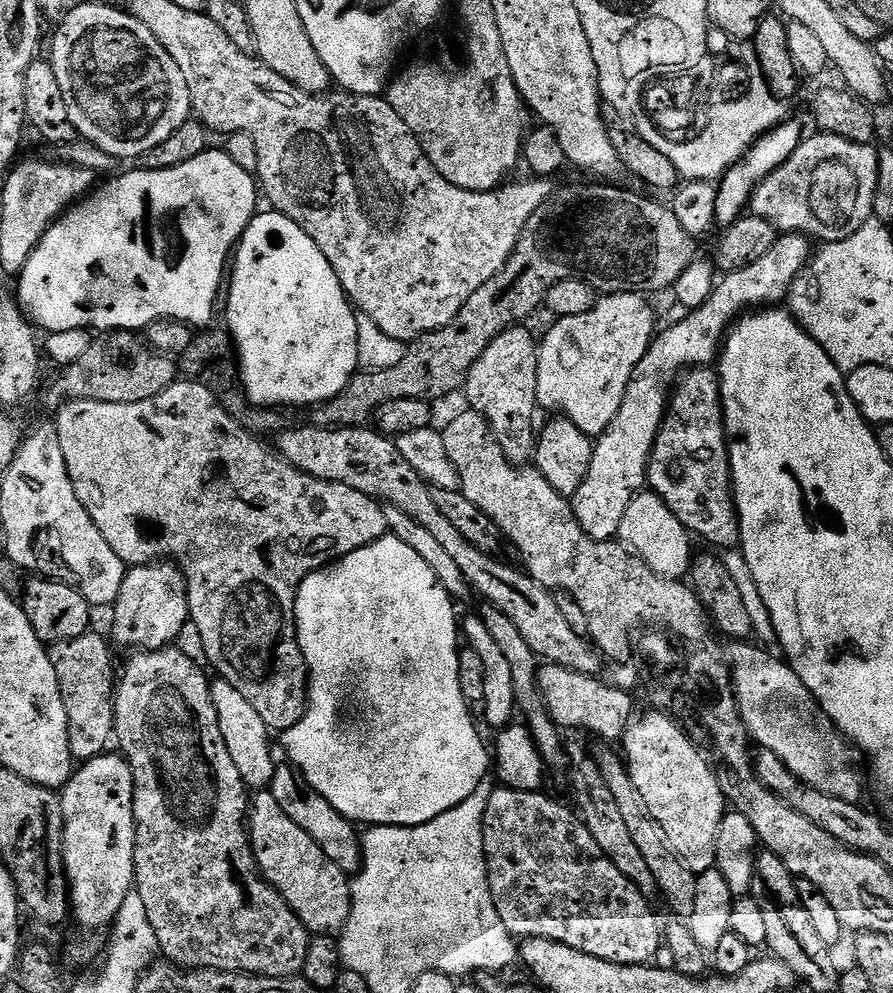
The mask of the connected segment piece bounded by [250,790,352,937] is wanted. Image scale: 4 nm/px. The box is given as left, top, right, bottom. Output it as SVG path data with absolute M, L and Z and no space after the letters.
M260 790L251 797L250 839L260 873L308 927L309 933L339 937L348 925L352 910L349 873L334 866L334 862L322 854L322 846L318 846L302 826L296 825L282 806L278 806L271 791Z

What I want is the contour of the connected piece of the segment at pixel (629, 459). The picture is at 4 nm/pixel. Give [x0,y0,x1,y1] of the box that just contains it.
[570,232,814,540]

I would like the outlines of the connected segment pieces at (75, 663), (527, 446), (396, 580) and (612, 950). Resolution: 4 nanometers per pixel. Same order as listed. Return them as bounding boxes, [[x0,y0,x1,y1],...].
[[50,630,118,762],[462,327,538,466],[278,535,490,828],[484,786,662,964]]

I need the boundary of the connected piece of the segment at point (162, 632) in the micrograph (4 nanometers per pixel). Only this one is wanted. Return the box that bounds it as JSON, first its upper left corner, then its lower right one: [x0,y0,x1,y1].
[112,562,190,652]

